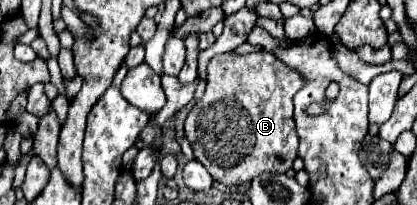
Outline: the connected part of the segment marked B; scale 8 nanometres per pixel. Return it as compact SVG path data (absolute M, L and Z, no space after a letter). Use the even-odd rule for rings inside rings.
M267 50L215 56L207 64L205 96L185 120L185 136L195 160L209 172L219 172L219 182L229 188L251 184L259 172L285 174L297 158L299 138L293 122L293 96L301 86L299 72Z

